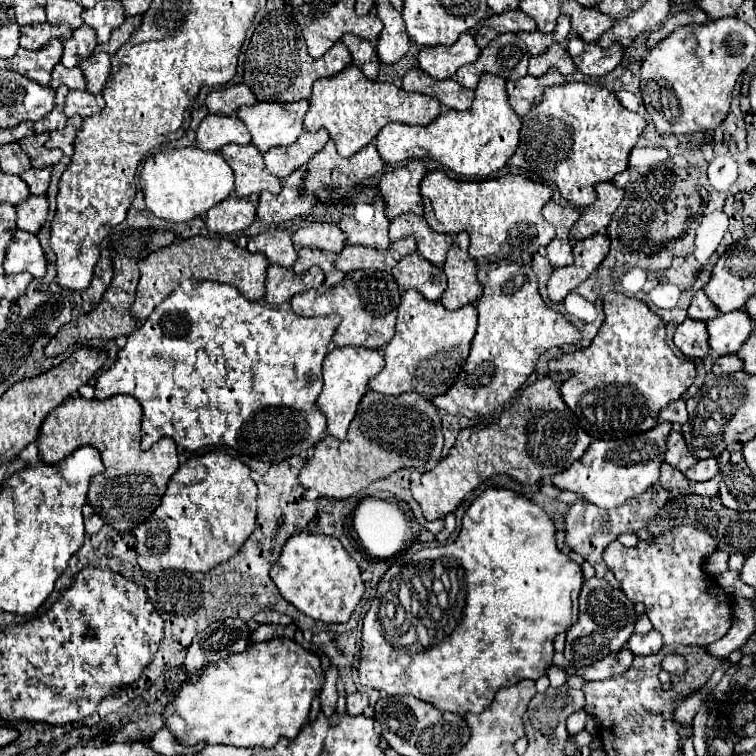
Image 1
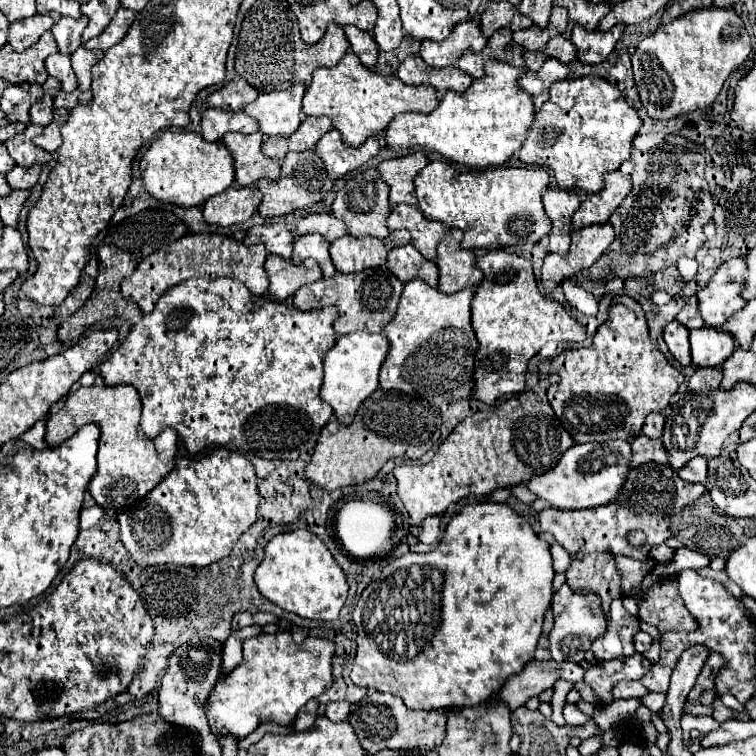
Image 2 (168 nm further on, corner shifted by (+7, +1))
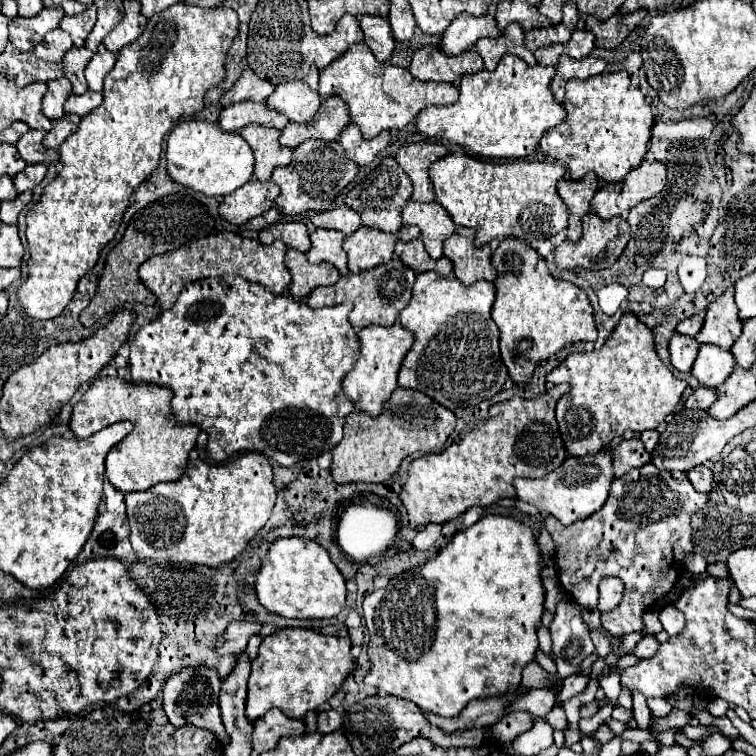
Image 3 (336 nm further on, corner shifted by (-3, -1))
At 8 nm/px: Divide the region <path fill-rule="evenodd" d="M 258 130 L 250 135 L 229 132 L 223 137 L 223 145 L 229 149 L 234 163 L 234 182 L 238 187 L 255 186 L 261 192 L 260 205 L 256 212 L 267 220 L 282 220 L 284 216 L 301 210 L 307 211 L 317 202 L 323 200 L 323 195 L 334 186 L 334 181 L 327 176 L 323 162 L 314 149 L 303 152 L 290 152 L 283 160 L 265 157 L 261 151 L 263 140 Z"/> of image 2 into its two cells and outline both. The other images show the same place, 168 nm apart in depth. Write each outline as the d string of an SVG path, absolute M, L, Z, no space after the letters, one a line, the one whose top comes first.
M258 130L250 135L229 132L223 145L229 149L234 163L234 182L238 187L255 186L261 179L277 181L281 174L282 160L265 157L261 151L263 140Z
M314 149L290 152L282 160L281 174L277 181L261 179L255 185L262 196L256 212L267 220L282 220L284 216L297 210L305 212L323 200L324 193L329 192L334 187L333 185L334 181L327 176L324 164Z

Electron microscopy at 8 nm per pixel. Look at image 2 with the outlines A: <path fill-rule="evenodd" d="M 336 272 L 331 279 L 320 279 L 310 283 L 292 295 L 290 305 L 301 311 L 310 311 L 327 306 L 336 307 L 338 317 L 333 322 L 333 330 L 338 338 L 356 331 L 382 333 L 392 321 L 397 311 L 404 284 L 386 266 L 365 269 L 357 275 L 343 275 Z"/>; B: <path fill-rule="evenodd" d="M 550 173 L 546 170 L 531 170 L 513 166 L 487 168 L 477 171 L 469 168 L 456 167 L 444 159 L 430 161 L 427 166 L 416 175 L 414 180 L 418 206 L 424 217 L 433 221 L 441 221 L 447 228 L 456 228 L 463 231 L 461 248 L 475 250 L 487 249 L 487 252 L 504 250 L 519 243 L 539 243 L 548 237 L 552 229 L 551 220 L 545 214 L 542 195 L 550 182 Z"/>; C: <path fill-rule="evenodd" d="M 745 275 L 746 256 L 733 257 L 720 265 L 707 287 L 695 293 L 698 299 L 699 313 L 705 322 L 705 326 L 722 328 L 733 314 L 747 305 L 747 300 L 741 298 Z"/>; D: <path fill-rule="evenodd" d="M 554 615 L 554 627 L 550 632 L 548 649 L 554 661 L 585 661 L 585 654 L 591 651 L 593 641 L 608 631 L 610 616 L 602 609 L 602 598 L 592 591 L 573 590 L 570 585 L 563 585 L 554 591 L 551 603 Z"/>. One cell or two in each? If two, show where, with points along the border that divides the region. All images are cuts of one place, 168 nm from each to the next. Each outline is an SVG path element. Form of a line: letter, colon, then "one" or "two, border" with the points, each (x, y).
A: one
B: one
C: one
D: one

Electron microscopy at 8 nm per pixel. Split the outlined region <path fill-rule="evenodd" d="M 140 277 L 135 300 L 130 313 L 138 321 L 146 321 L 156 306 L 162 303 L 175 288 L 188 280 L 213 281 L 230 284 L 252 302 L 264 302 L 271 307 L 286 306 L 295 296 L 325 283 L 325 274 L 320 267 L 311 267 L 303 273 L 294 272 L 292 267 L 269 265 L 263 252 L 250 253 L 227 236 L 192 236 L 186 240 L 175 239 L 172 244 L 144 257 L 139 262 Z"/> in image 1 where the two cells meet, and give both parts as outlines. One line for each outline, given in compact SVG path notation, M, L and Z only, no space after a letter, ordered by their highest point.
M196 235L186 240L175 239L169 246L151 252L139 262L140 277L130 313L138 321L146 321L156 306L162 303L180 283L191 279L230 284L248 300L262 302L268 267L269 262L263 252L250 253L247 248L241 248L227 236Z
M269 265L263 302L271 307L286 306L295 294L318 288L322 283L325 283L325 274L320 267L297 273L292 267Z

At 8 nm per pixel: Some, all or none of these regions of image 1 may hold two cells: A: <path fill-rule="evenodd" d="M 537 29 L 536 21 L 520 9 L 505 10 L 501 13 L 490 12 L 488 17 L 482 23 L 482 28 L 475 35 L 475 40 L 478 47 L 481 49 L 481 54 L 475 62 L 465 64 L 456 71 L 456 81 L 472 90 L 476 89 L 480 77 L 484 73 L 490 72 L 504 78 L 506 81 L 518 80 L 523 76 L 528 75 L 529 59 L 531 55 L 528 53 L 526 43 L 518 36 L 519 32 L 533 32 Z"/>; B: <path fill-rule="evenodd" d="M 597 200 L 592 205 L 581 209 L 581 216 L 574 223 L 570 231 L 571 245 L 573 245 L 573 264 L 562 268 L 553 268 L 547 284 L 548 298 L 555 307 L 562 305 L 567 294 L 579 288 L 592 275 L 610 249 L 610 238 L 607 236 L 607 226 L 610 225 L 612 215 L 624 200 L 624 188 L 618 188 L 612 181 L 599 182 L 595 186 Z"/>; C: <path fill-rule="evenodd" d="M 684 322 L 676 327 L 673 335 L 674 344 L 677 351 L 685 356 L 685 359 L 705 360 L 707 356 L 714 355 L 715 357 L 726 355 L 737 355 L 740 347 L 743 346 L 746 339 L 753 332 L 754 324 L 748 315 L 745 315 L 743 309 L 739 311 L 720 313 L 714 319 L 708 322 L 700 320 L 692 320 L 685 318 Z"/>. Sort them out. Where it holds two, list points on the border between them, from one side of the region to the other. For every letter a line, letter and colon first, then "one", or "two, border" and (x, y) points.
A: two, border (517, 33), (508, 31), (496, 35), (481, 49)
B: two, border (606, 233), (592, 233), (583, 239), (579, 239), (573, 245)
C: two, border (705, 323), (704, 329), (707, 332), (708, 350), (712, 354)

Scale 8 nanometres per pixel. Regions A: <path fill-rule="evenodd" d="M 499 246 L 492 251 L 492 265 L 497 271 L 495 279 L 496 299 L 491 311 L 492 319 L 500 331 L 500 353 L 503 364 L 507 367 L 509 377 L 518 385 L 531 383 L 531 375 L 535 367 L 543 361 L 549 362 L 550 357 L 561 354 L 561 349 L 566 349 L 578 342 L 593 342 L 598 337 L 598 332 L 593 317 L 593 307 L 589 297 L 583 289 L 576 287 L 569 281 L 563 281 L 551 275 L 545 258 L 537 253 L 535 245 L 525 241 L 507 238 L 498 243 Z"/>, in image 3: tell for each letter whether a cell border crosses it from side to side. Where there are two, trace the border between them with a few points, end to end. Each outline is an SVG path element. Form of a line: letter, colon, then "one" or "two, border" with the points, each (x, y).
A: one

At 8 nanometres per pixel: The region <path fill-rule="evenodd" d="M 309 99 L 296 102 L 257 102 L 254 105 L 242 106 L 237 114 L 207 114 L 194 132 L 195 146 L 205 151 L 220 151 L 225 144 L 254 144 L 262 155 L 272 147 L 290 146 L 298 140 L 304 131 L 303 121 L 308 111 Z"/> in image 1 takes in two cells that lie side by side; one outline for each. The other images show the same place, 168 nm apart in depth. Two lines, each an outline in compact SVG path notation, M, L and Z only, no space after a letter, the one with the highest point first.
M309 99L296 102L257 102L242 106L237 116L248 127L251 143L262 155L272 147L290 146L304 131L303 121Z
M207 114L194 132L195 146L205 151L220 151L225 144L250 144L252 135L237 114Z

